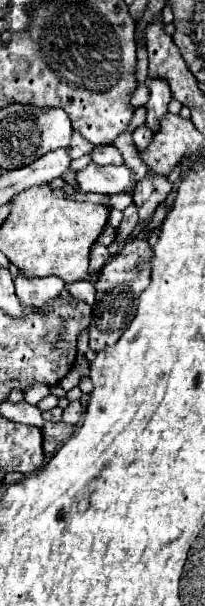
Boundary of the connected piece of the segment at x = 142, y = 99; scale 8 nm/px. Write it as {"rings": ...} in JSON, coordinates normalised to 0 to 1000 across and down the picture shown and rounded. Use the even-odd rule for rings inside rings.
{"rings":[[[707,137],[678,140],[644,155],[639,173],[659,178],[707,175],[722,168],[727,153]]]}

